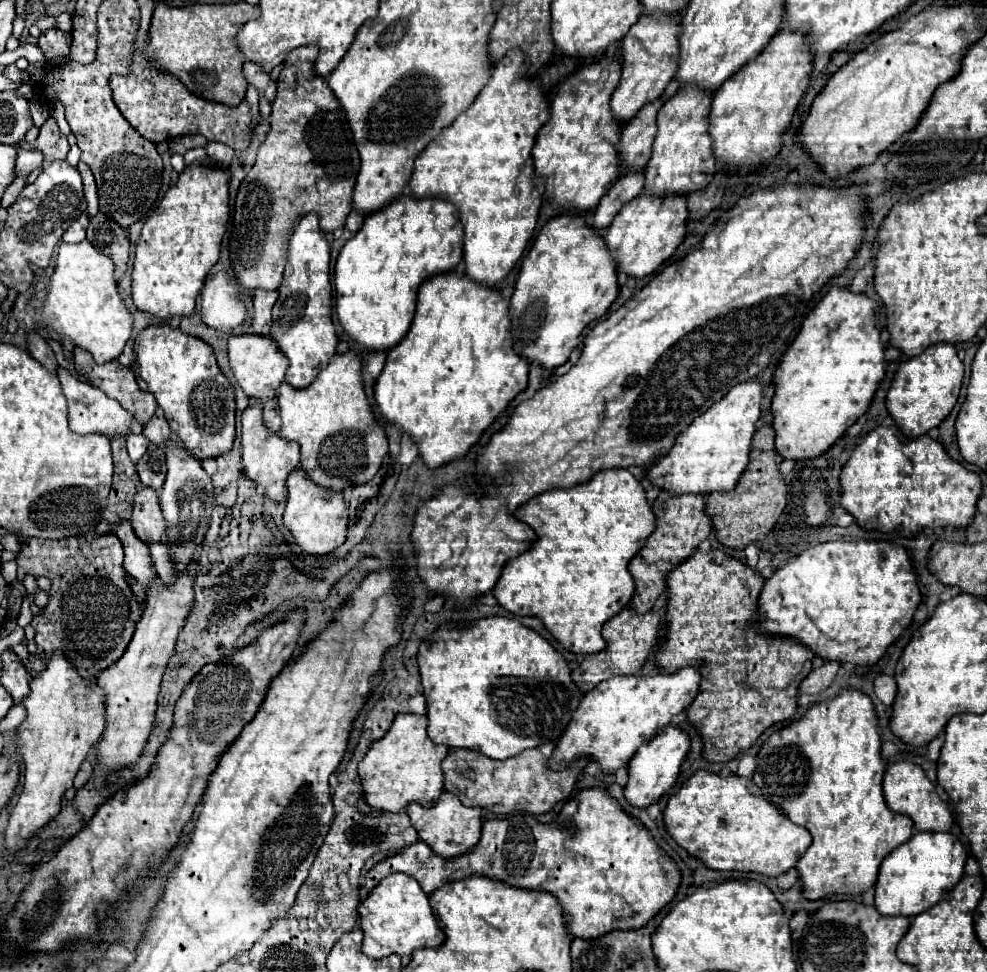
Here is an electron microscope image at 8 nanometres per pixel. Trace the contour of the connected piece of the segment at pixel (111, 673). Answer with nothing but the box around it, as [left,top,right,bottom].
[91,565,195,771]

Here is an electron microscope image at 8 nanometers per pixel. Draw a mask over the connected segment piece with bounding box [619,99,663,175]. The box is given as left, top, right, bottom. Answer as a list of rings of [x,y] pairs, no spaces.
[[[657,99],[655,103],[649,103],[623,127],[621,141],[619,141],[619,161],[621,161],[621,173],[641,171],[647,165],[647,159],[651,155],[651,143],[655,139],[655,117],[663,103]]]

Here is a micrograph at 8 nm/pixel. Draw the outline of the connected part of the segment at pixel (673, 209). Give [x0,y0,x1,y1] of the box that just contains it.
[605,191,687,279]

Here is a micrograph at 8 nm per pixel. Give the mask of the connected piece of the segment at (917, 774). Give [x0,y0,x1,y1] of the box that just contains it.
[883,761,953,831]

